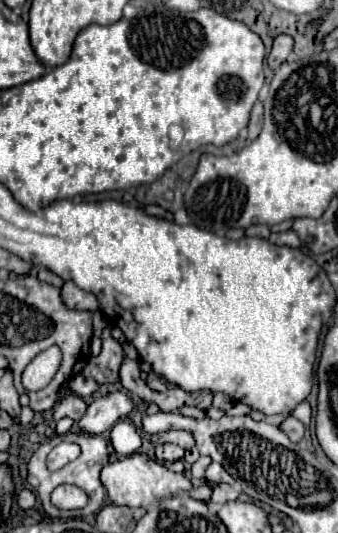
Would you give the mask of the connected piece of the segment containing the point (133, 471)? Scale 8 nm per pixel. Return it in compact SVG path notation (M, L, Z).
M133 453L133 455L119 457L117 461L107 463L101 469L101 483L115 505L129 505L129 507L147 507L155 503L155 499L159 497L169 497L169 495L175 495L177 491L191 489L191 481L185 475L173 473L163 463L149 459L145 453Z

